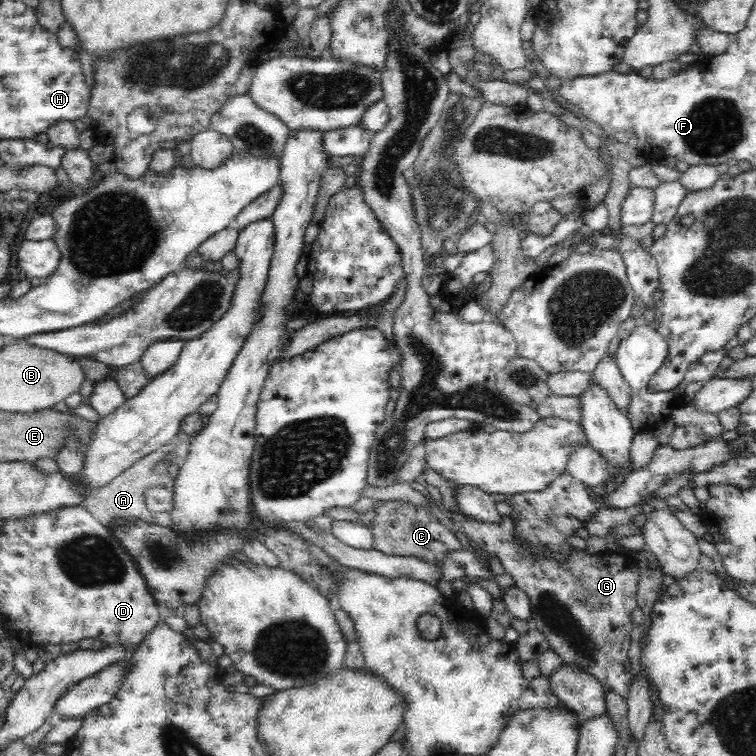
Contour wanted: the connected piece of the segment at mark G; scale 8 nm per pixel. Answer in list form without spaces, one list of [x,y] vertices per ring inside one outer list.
[[[437,503],[444,513],[452,520],[452,524],[462,534],[476,544],[485,554],[500,560],[505,573],[512,575],[515,586],[523,590],[532,603],[533,626],[544,632],[550,649],[556,653],[564,663],[574,663],[578,668],[595,676],[604,688],[612,689],[616,694],[626,696],[629,693],[632,674],[630,673],[631,662],[628,660],[628,651],[631,645],[630,632],[634,628],[632,624],[632,611],[637,608],[637,596],[639,585],[639,567],[635,558],[630,554],[621,552],[605,552],[590,554],[587,551],[575,550],[572,552],[568,563],[558,565],[541,561],[530,561],[530,556],[525,556],[522,549],[514,541],[512,533],[512,520],[508,515],[500,515],[498,522],[479,522],[460,512],[447,512],[440,503]]]

